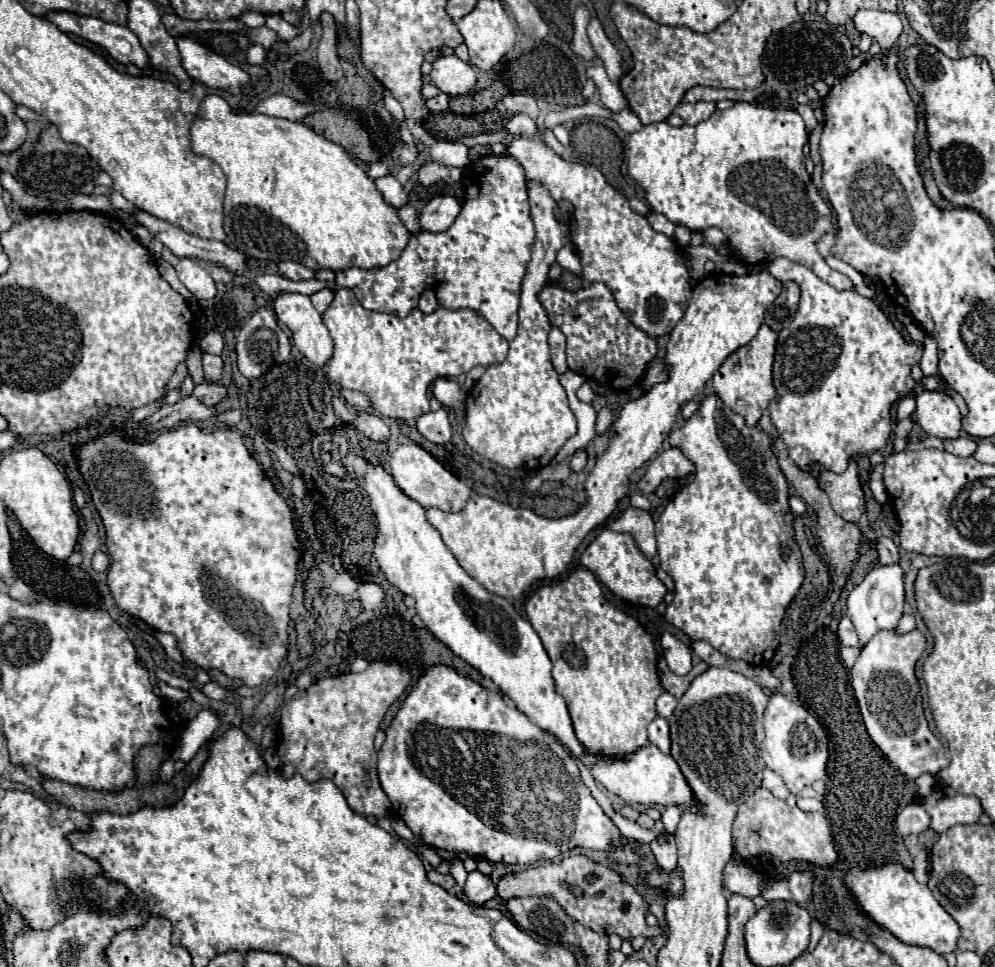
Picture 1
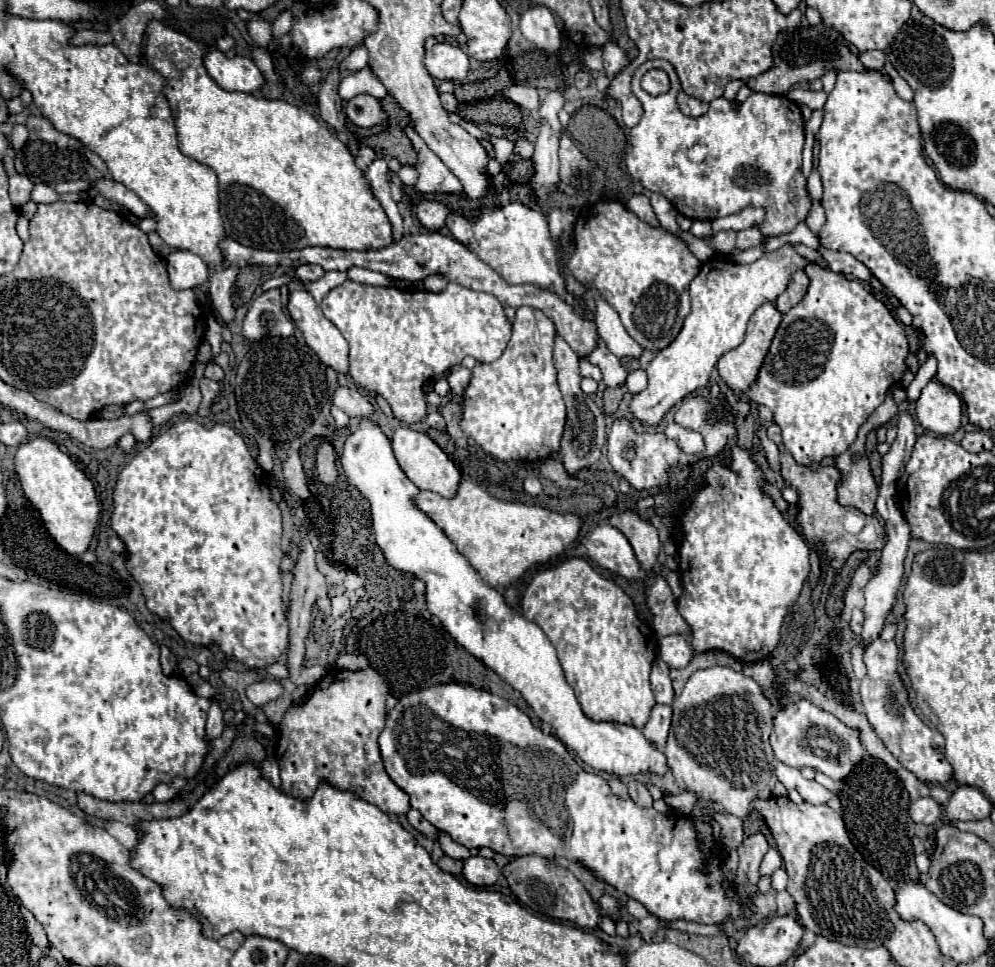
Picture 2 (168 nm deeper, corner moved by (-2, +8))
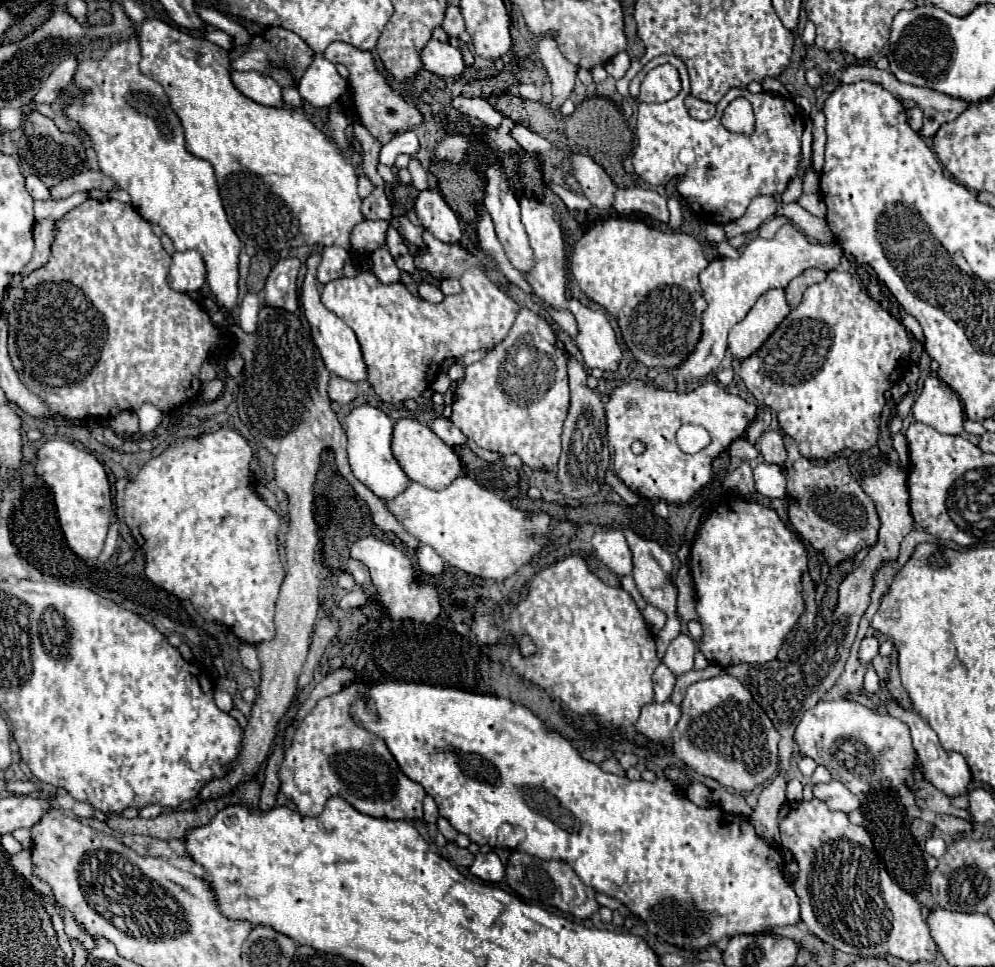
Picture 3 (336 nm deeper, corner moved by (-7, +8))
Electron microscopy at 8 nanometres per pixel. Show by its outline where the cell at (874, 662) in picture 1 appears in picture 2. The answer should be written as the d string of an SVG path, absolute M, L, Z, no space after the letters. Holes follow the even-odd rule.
M876 638L870 646L866 646L864 652L864 664L868 668L862 684L860 684L860 694L862 694L862 704L864 704L864 714L878 734L878 738L884 742L884 746L896 756L896 760L916 774L920 780L926 782L938 782L944 784L952 776L952 766L946 760L946 750L944 750L944 736L938 730L928 728L914 712L908 700L908 690L904 688L900 676L898 676L898 644L894 640L884 642Z

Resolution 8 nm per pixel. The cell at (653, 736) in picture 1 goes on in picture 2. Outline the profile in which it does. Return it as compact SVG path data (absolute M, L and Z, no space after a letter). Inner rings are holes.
M656 704L650 712L648 724L642 728L644 736L652 744L656 744L658 750L662 750L666 746L666 738L668 738L668 730L670 730L670 718L672 718L672 708Z

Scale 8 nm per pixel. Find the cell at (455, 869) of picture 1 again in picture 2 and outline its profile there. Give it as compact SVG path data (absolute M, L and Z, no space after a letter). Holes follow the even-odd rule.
M444 832L440 834L440 848L444 850L444 854L446 856L450 856L450 858L454 858L454 860L466 860L468 856L470 856L470 852L464 848L464 846L460 846L460 844L456 844L450 836L446 836Z

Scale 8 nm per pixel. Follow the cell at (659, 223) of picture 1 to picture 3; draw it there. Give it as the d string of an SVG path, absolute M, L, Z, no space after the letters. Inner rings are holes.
M625 188L625 190L617 190L613 208L619 214L623 214L623 212L625 214L627 212L643 212L643 214L659 220L659 222L669 222L667 200L661 198L653 190L645 190L645 188Z

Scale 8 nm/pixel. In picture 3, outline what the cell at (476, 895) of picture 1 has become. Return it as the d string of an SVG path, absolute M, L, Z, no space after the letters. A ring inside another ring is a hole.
M495 852L477 854L475 862L471 864L469 870L471 870L471 874L475 874L477 878L481 878L485 882L501 882L505 876L505 868Z

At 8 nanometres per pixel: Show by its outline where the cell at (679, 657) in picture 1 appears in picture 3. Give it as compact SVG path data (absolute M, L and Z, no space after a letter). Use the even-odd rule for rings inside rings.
M679 634L667 648L665 656L663 656L663 664L675 674L685 674L689 670L693 670L693 656L697 652L695 640L687 634Z

